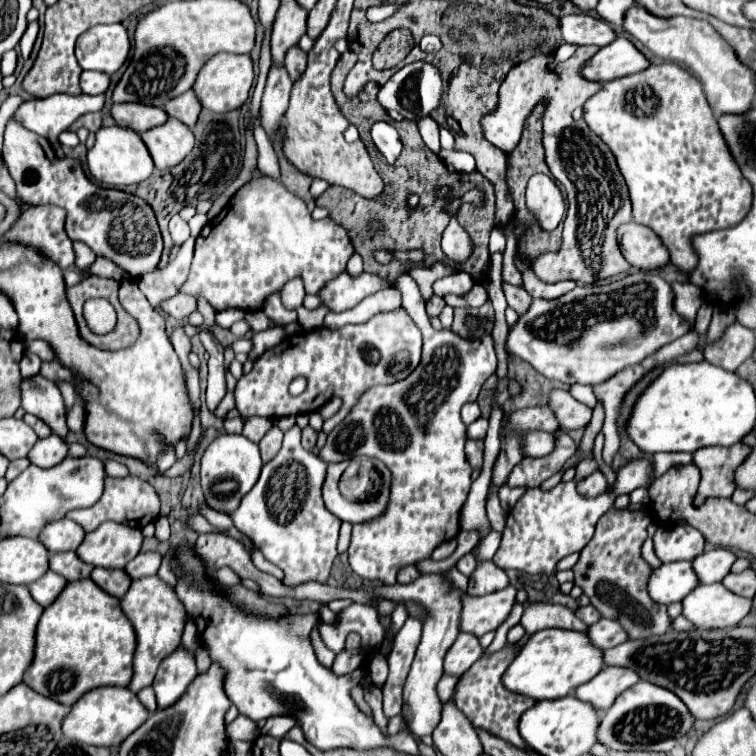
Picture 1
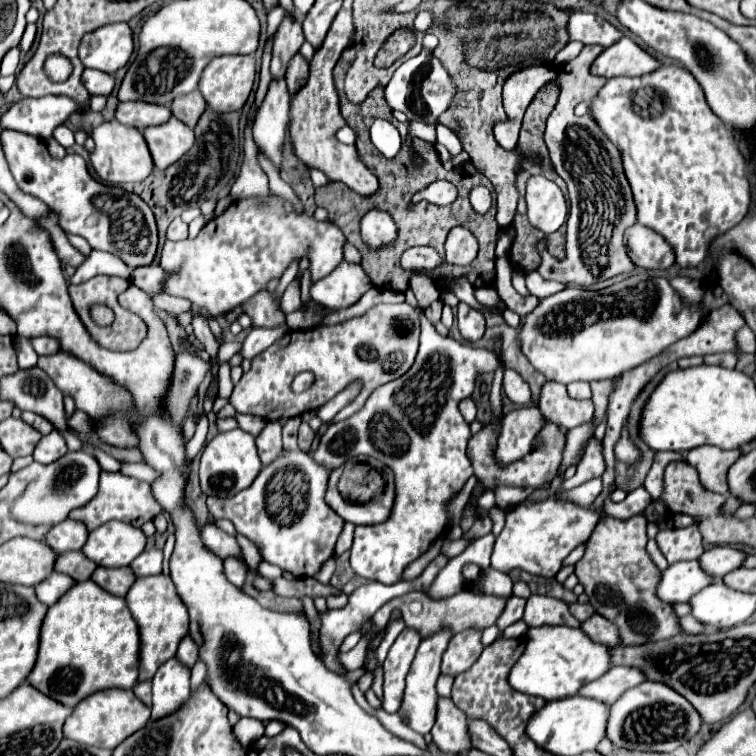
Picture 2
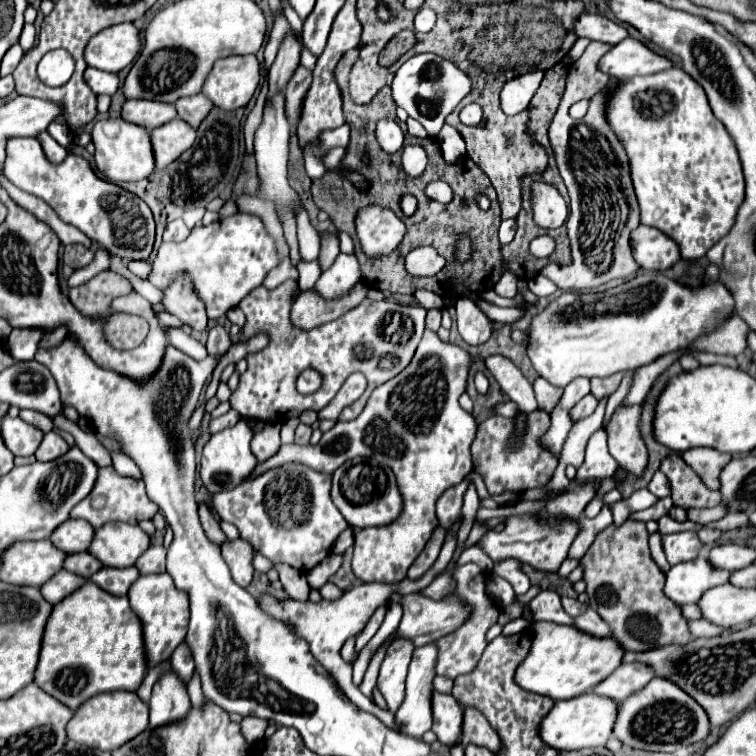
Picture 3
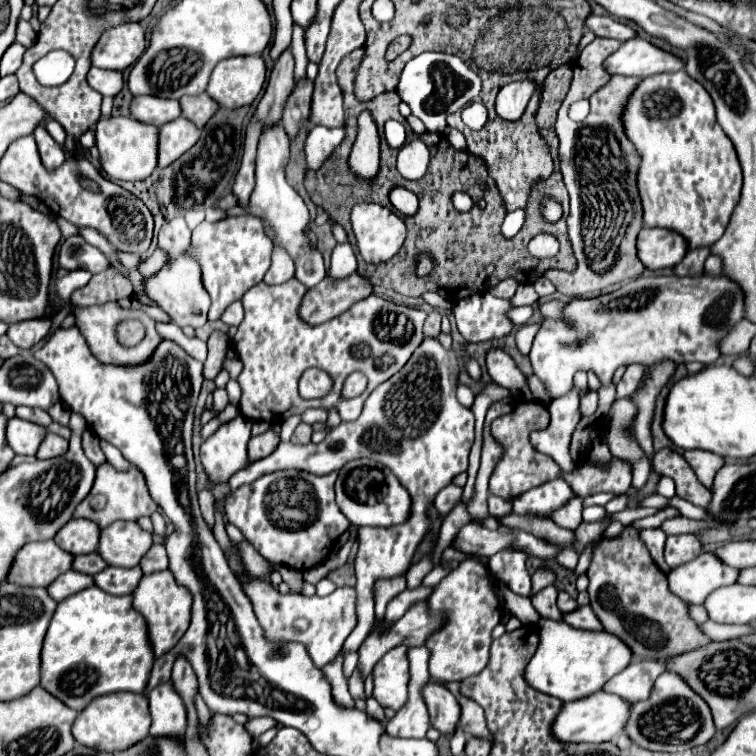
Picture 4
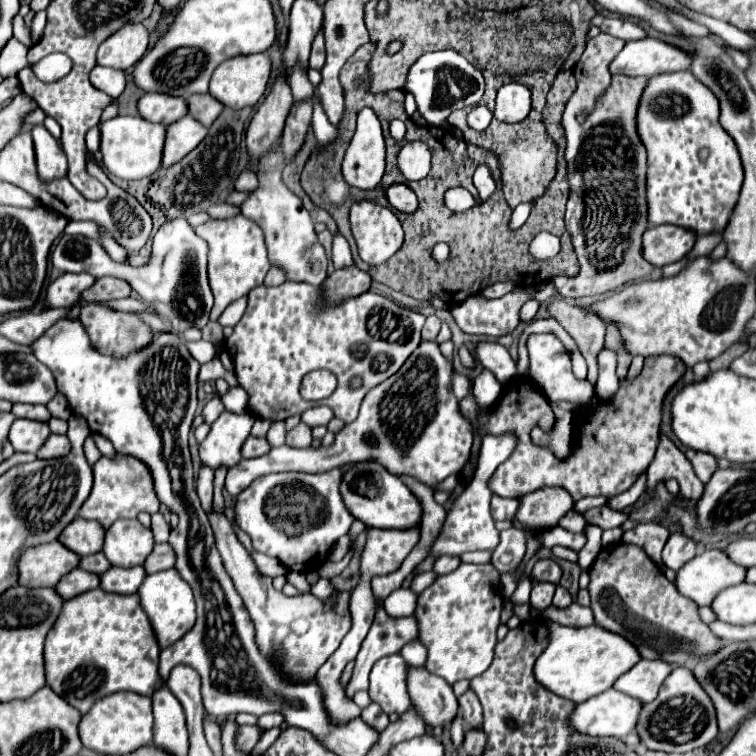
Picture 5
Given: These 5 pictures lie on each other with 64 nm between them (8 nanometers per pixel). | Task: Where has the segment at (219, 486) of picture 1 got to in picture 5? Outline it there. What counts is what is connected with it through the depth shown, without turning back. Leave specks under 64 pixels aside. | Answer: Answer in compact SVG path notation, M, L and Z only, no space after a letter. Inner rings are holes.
M224 410L218 420L210 426L206 440L200 444L200 458L210 468L218 468L226 464L228 468L236 466L240 456L240 446L250 434L250 428L256 418L238 416L230 410Z

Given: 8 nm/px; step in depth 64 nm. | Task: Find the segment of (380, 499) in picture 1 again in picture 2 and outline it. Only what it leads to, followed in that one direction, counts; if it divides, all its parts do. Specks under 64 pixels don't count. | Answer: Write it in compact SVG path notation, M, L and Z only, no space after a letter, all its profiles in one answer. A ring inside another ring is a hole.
M382 466L382 476L386 480L384 492L380 496L374 496L368 502L348 502L342 498L338 492L338 480L342 476L342 468L330 472L330 482L328 482L328 492L326 500L328 504L346 520L352 524L362 524L362 526L372 526L388 520L392 506L394 506L394 474L388 466Z

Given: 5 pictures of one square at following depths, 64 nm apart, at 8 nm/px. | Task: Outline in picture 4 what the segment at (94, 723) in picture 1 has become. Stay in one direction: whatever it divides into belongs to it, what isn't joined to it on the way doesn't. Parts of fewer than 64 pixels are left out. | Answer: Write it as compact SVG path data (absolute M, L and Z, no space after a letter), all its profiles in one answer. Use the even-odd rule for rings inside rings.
M114 692L92 700L92 704L88 704L88 708L78 714L76 724L72 726L72 734L80 744L88 748L96 748L102 752L120 752L148 736L150 720L152 718L148 710L148 698L144 694Z

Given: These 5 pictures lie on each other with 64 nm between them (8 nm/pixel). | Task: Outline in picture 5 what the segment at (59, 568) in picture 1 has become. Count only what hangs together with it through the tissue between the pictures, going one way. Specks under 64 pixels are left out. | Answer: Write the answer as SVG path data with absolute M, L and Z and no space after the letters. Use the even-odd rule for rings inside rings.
M102 552L98 554L92 554L92 556L84 556L80 560L80 568L82 570L88 570L88 572L94 572L94 574L104 574L112 564L106 560L106 556Z

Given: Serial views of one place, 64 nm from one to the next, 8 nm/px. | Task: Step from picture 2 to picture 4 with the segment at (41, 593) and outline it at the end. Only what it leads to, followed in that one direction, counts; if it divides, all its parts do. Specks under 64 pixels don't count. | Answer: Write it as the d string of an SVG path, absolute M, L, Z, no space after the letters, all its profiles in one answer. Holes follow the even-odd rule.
M70 570L70 572L64 572L64 576L58 576L58 578L48 586L48 594L50 594L54 600L62 602L62 600L66 600L68 596L78 594L78 592L82 592L82 588L90 588L90 586L94 586L94 578L92 578L92 576Z

